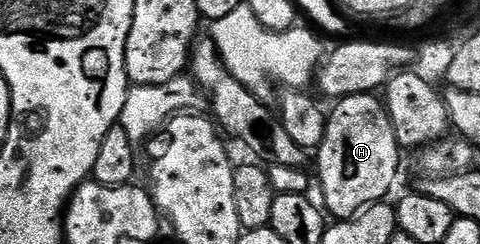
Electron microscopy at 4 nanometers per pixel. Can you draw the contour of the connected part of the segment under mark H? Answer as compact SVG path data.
M373 94L351 95L340 99L340 101L338 101L334 106L337 107L335 107L334 110L330 109L327 114L329 123L327 124L327 132L323 136L323 144L318 146L315 151L315 166L317 162L317 178L321 181L321 194L325 197L325 202L323 201L324 209L328 211L330 215L333 213L334 215L332 217L334 219L344 220L347 218L352 218L355 214L361 213L366 206L372 206L373 203L388 199L390 197L388 195L389 189L396 184L397 173L401 170L401 157L403 157L403 151L401 149L401 145L399 145L399 143L395 140L395 128L389 119L389 111L386 110L385 103L380 97L374 96Z

